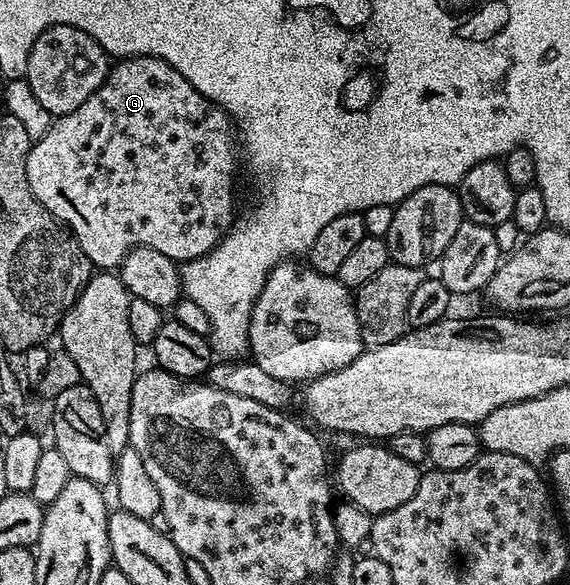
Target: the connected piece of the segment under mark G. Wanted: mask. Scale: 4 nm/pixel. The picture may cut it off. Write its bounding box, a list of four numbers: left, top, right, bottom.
[26,54,240,272]

